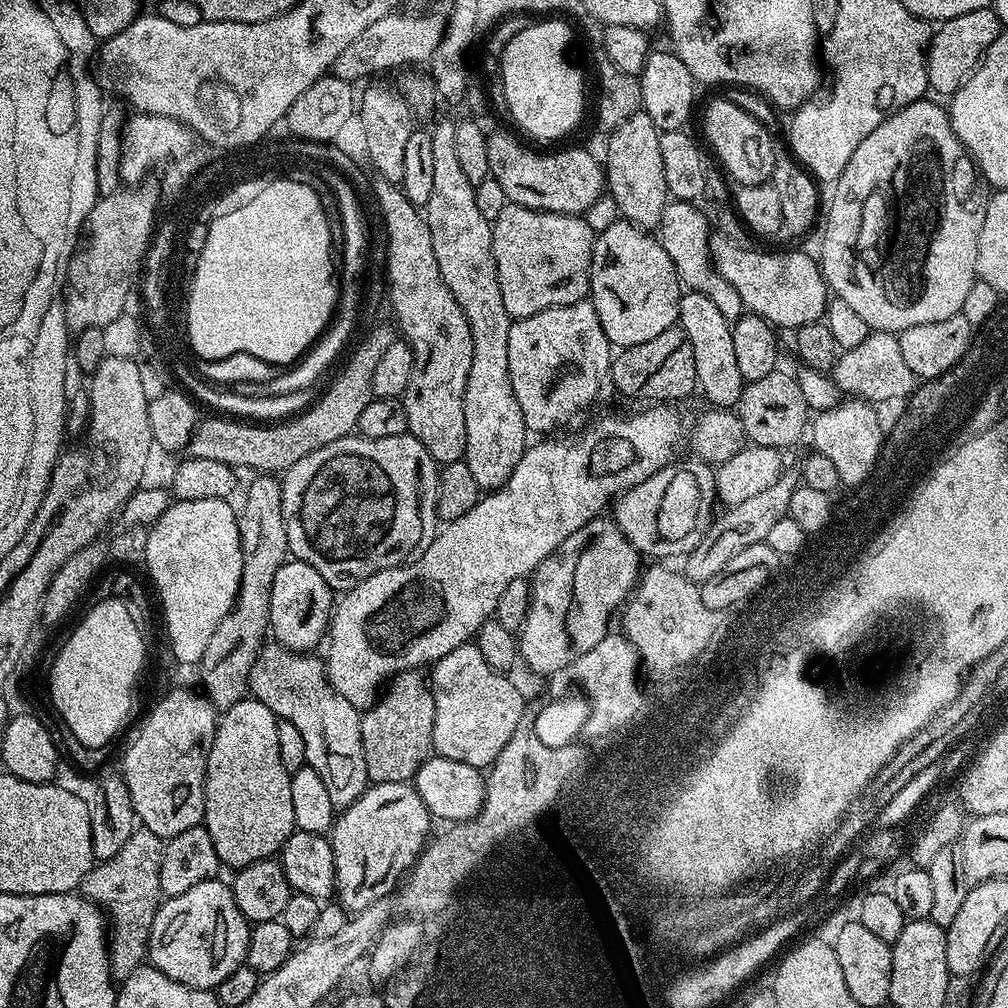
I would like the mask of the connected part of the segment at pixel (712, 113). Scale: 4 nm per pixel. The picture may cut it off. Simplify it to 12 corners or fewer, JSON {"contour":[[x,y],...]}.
{"contour":[[732,100],[704,108],[711,155],[746,186],[772,179],[777,145]]}

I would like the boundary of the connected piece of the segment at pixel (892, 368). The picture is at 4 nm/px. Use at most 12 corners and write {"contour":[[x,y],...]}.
{"contour":[[869,331],[841,351],[841,393],[869,402],[909,397],[918,378],[896,336]]}

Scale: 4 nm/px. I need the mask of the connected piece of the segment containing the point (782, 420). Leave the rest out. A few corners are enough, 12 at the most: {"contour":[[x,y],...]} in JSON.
{"contour":[[795,375],[747,381],[734,409],[745,437],[787,450],[810,409]]}

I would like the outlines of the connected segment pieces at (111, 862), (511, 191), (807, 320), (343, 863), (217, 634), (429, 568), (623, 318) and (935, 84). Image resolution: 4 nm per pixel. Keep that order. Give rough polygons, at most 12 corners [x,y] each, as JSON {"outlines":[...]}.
{"outlines":[[[138,826],[79,895],[106,917],[113,981],[145,963],[165,841]],[[488,137],[490,176],[539,212],[587,213],[606,192],[584,148]],[[716,234],[712,266],[777,329],[815,324],[830,289],[804,252]],[[411,783],[365,788],[330,833],[336,896],[392,894],[434,824]],[[260,474],[238,512],[242,582],[198,671],[223,710],[249,695],[289,559],[280,480]],[[668,402],[529,443],[416,559],[335,601],[367,710],[495,617],[574,530],[681,455]],[[616,218],[592,245],[590,299],[617,349],[680,319],[660,241]],[[991,8],[943,21],[928,87],[951,98],[1002,31]]]}

